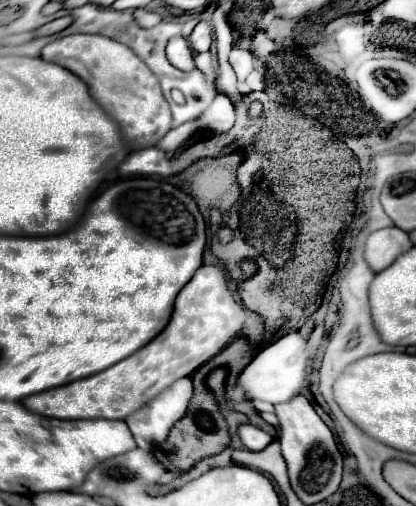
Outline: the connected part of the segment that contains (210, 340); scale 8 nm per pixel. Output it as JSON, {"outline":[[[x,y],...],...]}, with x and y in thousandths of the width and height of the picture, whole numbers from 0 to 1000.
{"outline":[[[488,524],[425,583],[411,634],[392,658],[358,674],[353,686],[325,694],[315,706],[276,717],[248,737],[60,785],[50,796],[79,816],[132,828],[300,828],[425,749],[454,745],[474,725],[517,706],[575,662],[589,630],[589,611],[550,575],[541,536],[517,524]]]}

